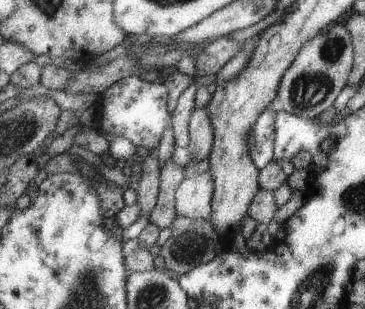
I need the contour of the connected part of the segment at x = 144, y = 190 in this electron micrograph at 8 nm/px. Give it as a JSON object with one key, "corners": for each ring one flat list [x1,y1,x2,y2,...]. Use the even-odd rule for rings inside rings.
{"corners":[[150,153,144,157,144,160,140,160,142,164,142,174,138,185,138,201,137,205,141,207,141,215,149,218,151,213,155,211,157,202,159,201,160,194,160,171,161,163,157,159,157,155]]}

